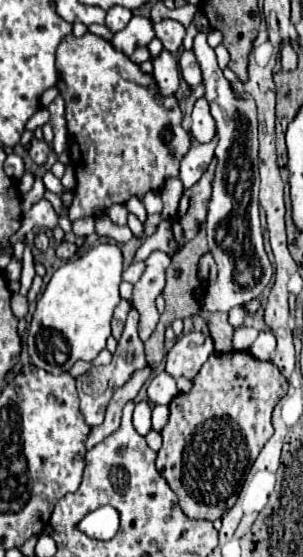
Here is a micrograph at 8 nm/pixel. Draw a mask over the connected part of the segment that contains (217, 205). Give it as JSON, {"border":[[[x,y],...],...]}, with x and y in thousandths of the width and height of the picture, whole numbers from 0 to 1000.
{"border":[[[650,59],[637,70],[637,95],[657,110],[677,153],[677,174],[696,206],[716,221],[723,260],[710,268],[716,303],[703,321],[703,350],[683,364],[683,433],[690,451],[723,479],[703,515],[677,522],[677,558],[756,558],[776,548],[809,548],[888,512],[901,479],[868,447],[868,422],[855,408],[855,303],[848,303],[848,196],[828,174],[782,174],[762,149],[716,120],[710,88],[683,77],[683,59]]]}

